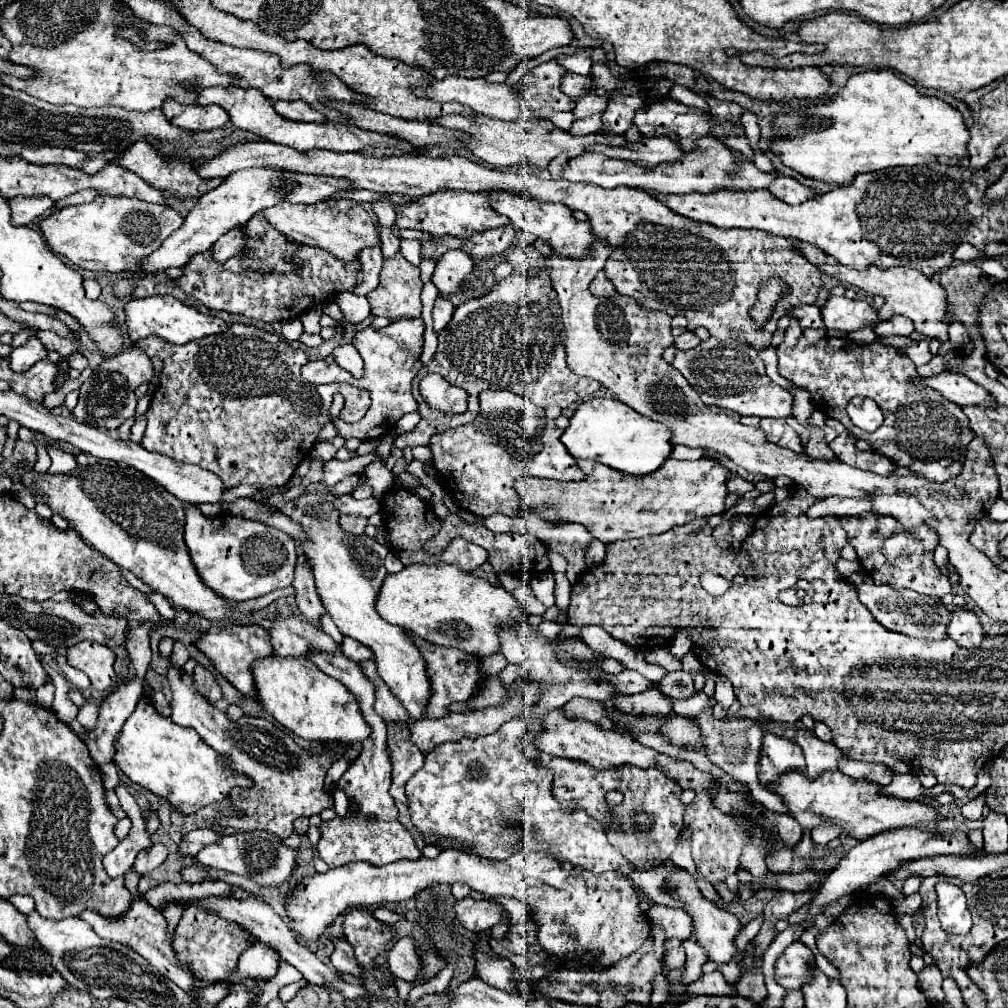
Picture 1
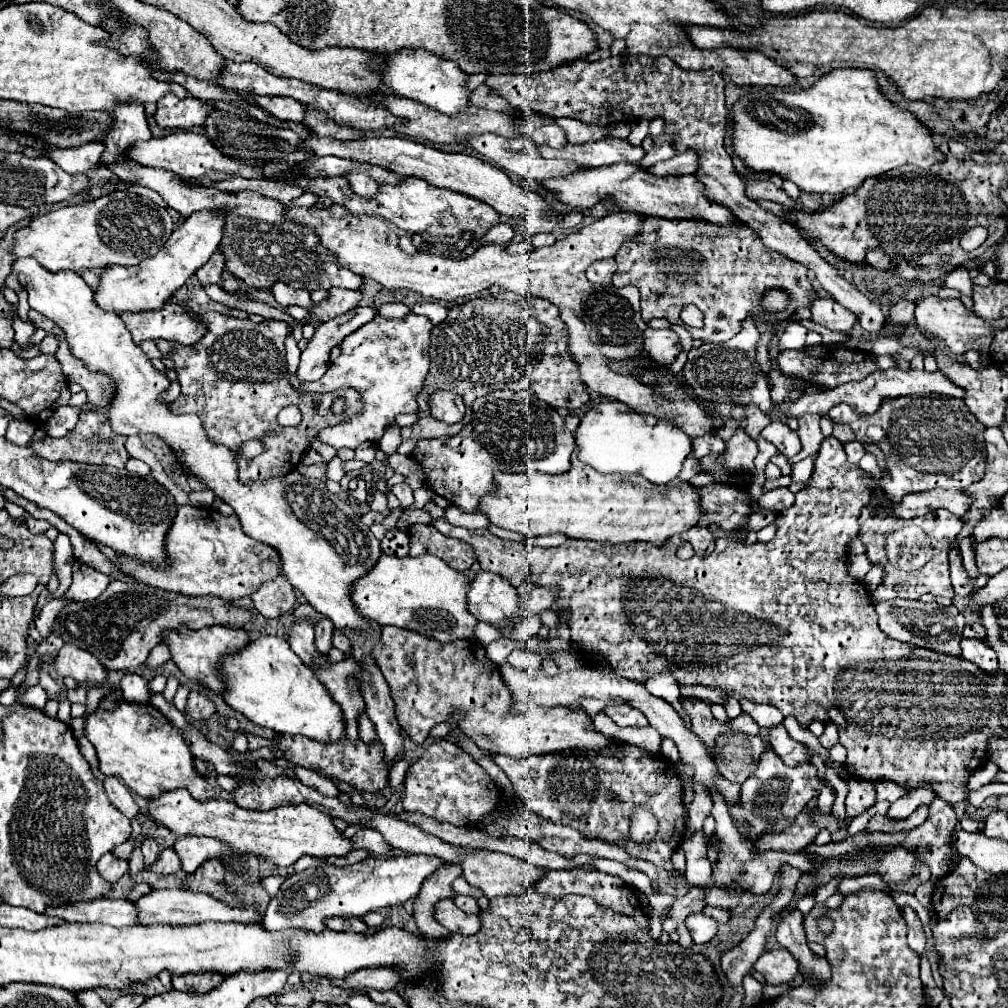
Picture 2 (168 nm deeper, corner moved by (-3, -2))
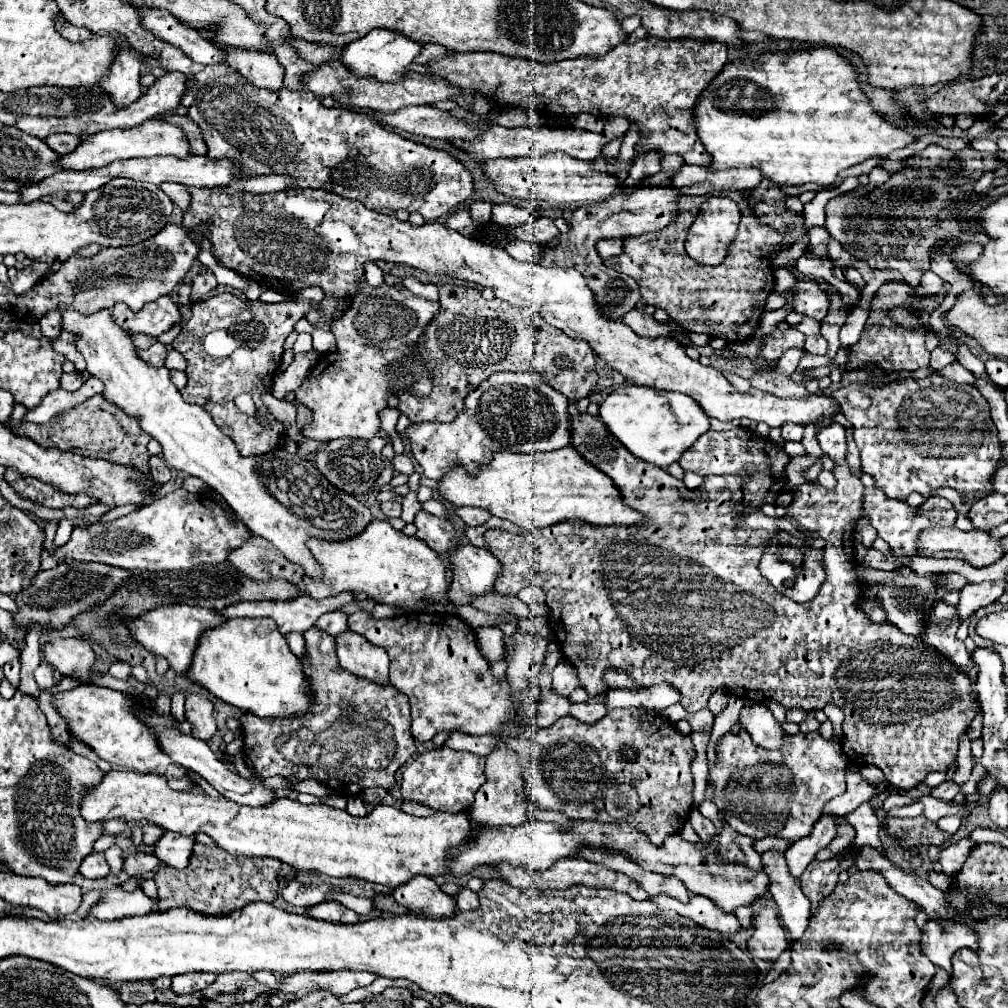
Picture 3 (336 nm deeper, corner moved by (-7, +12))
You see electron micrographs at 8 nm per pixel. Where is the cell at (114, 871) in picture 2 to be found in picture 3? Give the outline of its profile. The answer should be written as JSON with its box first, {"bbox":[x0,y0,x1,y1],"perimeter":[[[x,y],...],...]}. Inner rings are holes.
{"bbox":[79,854,109,880],"perimeter":[[[89,854],[89,856],[85,856],[85,860],[81,862],[79,874],[81,874],[83,878],[91,878],[91,880],[105,878],[105,876],[109,874],[109,864],[105,862],[105,856],[103,856],[103,854]]]}

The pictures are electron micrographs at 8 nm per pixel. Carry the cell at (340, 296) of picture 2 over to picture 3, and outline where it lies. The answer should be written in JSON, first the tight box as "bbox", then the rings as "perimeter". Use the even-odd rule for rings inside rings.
{"bbox":[171,294,309,456],"perimeter":[[[217,294],[191,306],[191,320],[183,324],[181,334],[171,344],[187,360],[185,374],[189,384],[181,390],[183,400],[203,406],[221,432],[237,444],[241,456],[265,454],[281,446],[281,438],[285,436],[283,426],[267,410],[261,396],[263,392],[269,392],[271,376],[275,376],[275,370],[281,364],[285,338],[307,310],[309,304],[301,300],[263,304],[259,300],[247,302],[233,294]],[[243,392],[253,398],[257,412],[267,418],[267,428],[259,424],[257,416],[247,416],[235,406],[235,396]]]}

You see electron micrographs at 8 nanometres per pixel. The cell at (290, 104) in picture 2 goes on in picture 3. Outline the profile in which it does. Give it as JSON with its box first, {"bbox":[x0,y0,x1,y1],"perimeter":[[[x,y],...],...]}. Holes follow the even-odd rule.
{"bbox":[225,46,283,90],"perimeter":[[[225,46],[225,62],[241,72],[253,86],[277,90],[283,86],[283,66],[273,52],[257,52]]]}

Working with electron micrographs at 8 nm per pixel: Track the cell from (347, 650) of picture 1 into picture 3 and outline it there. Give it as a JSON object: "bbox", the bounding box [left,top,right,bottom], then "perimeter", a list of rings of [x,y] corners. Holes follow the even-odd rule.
{"bbox":[315,610,347,636],"perimeter":[[[335,610],[335,612],[325,612],[325,614],[317,620],[315,628],[327,632],[329,636],[339,636],[341,632],[347,630],[347,614],[339,612],[339,610]]]}

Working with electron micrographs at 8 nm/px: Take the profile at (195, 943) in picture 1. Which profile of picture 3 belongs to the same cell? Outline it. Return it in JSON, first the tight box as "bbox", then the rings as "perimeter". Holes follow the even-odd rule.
{"bbox":[171,972,215,994],"perimeter":[[[195,972],[189,976],[175,976],[171,978],[171,990],[175,994],[193,994],[205,990],[209,984],[215,982],[215,974],[205,974],[205,972]]]}

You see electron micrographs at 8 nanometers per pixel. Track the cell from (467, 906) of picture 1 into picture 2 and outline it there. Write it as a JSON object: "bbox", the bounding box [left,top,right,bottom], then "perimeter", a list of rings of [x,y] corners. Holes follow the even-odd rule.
{"bbox":[435,898,481,936],"perimeter":[[[451,898],[439,902],[435,906],[435,912],[437,912],[437,920],[449,928],[453,934],[463,934],[463,936],[471,936],[471,934],[477,934],[479,926],[481,926],[481,918],[479,914],[465,914],[461,912],[461,908],[455,906],[455,902]]]}

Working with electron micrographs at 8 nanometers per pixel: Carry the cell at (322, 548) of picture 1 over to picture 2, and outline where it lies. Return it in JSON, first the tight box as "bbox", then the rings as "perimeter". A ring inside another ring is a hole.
{"bbox":[11,258,381,634],"perimeter":[[[17,258],[11,266],[11,274],[15,274],[19,284],[27,290],[29,306],[55,320],[63,328],[71,354],[83,360],[87,368],[111,374],[119,384],[109,410],[111,428],[115,434],[135,436],[149,432],[165,438],[165,442],[179,452],[179,470],[195,474],[219,498],[231,504],[245,534],[279,550],[283,574],[291,586],[299,588],[305,600],[317,612],[329,616],[335,630],[353,630],[365,634],[373,632],[367,618],[363,618],[357,606],[353,606],[351,590],[353,582],[363,578],[379,562],[381,548],[379,540],[361,522],[351,502],[331,494],[325,486],[325,480],[305,478],[297,470],[269,482],[241,484],[237,478],[235,454],[207,438],[199,416],[183,418],[169,412],[167,404],[159,400],[159,394],[169,386],[167,374],[151,366],[149,358],[131,340],[121,316],[99,310],[97,302],[93,302],[93,290],[77,272],[61,270],[53,274],[35,258]]]}

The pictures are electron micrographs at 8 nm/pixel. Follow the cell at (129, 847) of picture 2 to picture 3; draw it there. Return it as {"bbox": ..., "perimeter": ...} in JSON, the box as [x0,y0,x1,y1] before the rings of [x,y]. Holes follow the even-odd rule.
{"bbox":[105,846,123,874],"perimeter":[[[111,846],[109,850],[105,850],[105,858],[111,866],[111,874],[119,874],[121,872],[121,864],[123,864],[123,852],[119,846]]]}

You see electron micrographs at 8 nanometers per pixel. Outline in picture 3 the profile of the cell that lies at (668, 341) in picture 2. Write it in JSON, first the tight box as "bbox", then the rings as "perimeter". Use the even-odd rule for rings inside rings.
{"bbox":[623,308,669,338],"perimeter":[[[633,308],[623,316],[623,324],[627,324],[635,334],[639,336],[647,336],[647,338],[657,338],[657,336],[667,336],[669,334],[669,326],[655,322],[653,316],[643,314],[641,310]]]}

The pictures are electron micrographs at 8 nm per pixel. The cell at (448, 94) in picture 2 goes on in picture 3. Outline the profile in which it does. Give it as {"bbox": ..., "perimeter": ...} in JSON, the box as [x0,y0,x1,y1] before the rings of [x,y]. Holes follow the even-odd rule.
{"bbox":[341,30,421,82],"perimeter":[[[371,30],[367,36],[351,42],[341,52],[341,62],[349,72],[359,72],[361,76],[373,76],[381,82],[399,80],[401,74],[409,72],[409,64],[419,54],[421,44],[415,40],[409,40],[397,32],[391,30]]]}

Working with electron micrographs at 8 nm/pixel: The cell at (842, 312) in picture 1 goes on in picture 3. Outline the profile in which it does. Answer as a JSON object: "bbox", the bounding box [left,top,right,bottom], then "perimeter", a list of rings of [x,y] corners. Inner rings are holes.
{"bbox":[793,282,829,320],"perimeter":[[[797,282],[793,296],[793,310],[815,320],[823,320],[829,310],[827,294],[813,282]]]}

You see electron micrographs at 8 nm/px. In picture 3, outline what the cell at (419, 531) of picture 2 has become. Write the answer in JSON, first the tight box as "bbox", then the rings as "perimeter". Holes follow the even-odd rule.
{"bbox":[415,510,455,554],"perimeter":[[[421,510],[415,516],[415,526],[417,526],[415,536],[421,538],[423,542],[427,542],[429,548],[433,548],[435,552],[445,554],[455,546],[455,530],[449,520]]]}

